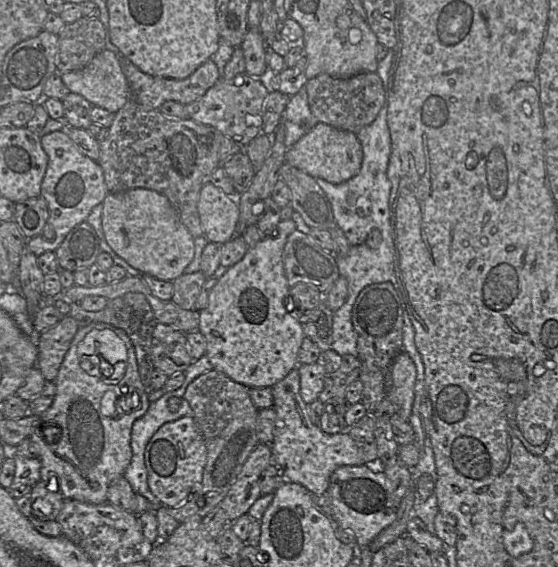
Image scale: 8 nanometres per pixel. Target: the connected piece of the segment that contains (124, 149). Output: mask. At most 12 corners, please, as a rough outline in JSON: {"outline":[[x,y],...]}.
{"outline":[[130,99],[99,142],[108,193],[165,195],[194,237],[223,134]]}

